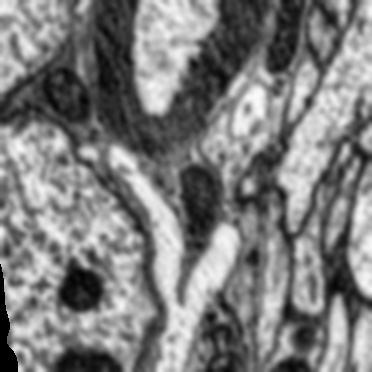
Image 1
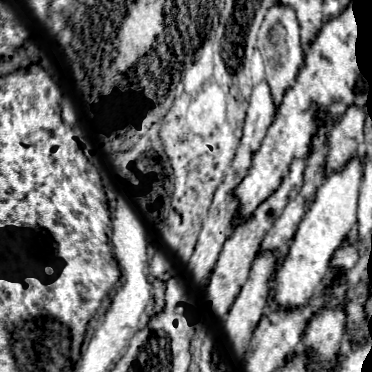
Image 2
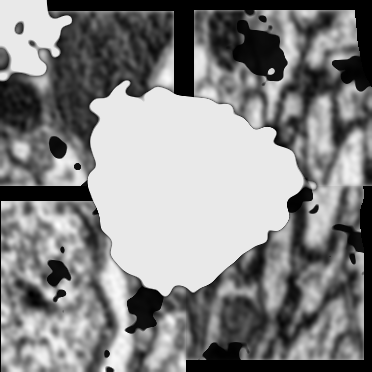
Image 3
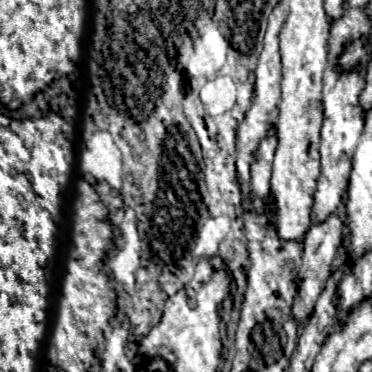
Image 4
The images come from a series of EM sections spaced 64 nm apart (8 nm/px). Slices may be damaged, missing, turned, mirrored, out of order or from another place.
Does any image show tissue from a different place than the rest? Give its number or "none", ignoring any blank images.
none

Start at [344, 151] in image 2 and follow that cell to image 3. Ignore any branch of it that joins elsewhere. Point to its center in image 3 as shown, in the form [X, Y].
[349, 98]

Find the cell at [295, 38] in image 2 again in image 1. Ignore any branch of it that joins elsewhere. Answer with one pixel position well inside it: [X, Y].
[322, 34]

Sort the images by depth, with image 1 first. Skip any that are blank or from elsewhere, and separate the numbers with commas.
1, 2, 3, 4

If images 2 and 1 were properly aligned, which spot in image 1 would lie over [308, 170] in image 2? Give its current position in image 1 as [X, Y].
[353, 140]

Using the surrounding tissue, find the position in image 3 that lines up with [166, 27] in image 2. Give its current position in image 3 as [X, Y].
[134, 39]

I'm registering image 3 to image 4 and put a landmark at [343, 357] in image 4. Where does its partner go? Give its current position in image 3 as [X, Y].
[316, 332]

